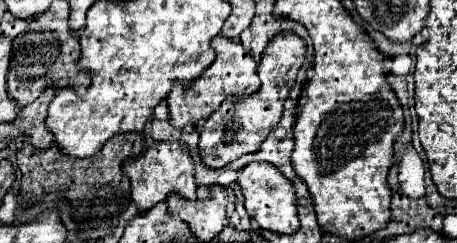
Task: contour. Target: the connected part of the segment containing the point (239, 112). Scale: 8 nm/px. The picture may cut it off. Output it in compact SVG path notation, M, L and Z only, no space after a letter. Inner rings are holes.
M293 33L277 35L273 43L265 49L265 55L259 63L259 77L261 77L261 89L253 95L243 95L243 97L229 97L219 111L215 111L203 125L201 129L201 139L199 139L199 155L203 165L209 169L221 169L229 165L231 161L239 159L241 155L255 153L259 151L261 143L265 137L271 133L273 127L277 127L281 115L283 115L283 105L285 99L289 97L291 87L295 85L297 71L301 69L305 61L305 41Z

